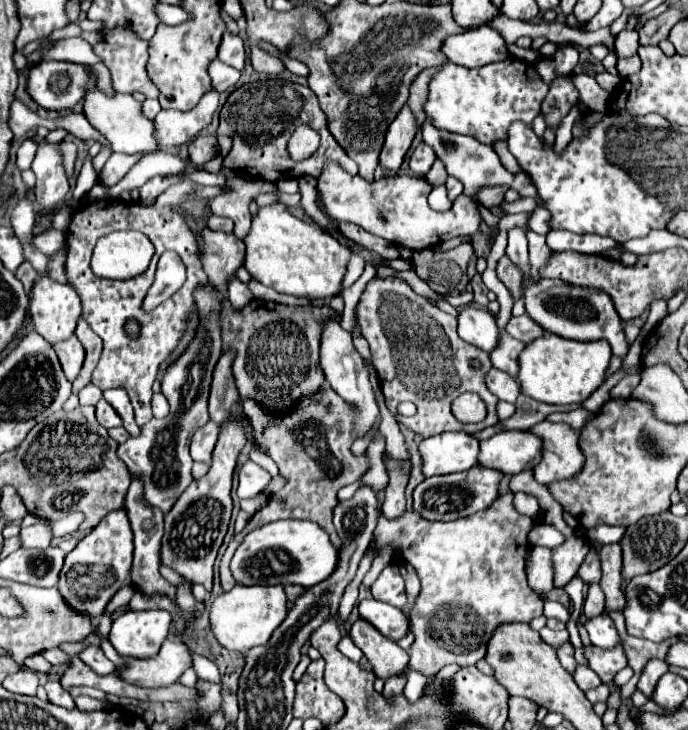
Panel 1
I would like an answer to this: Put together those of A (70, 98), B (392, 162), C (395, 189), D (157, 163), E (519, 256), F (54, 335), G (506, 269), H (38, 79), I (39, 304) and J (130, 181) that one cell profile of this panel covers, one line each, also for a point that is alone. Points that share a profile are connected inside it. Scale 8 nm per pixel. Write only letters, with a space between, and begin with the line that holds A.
A H
B
C
D J
E
F I
G

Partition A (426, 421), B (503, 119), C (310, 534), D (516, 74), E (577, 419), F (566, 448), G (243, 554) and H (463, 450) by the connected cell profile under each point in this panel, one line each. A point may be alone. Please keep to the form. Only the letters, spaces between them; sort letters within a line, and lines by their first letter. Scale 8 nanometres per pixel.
A
B D
C G
E
F
H

